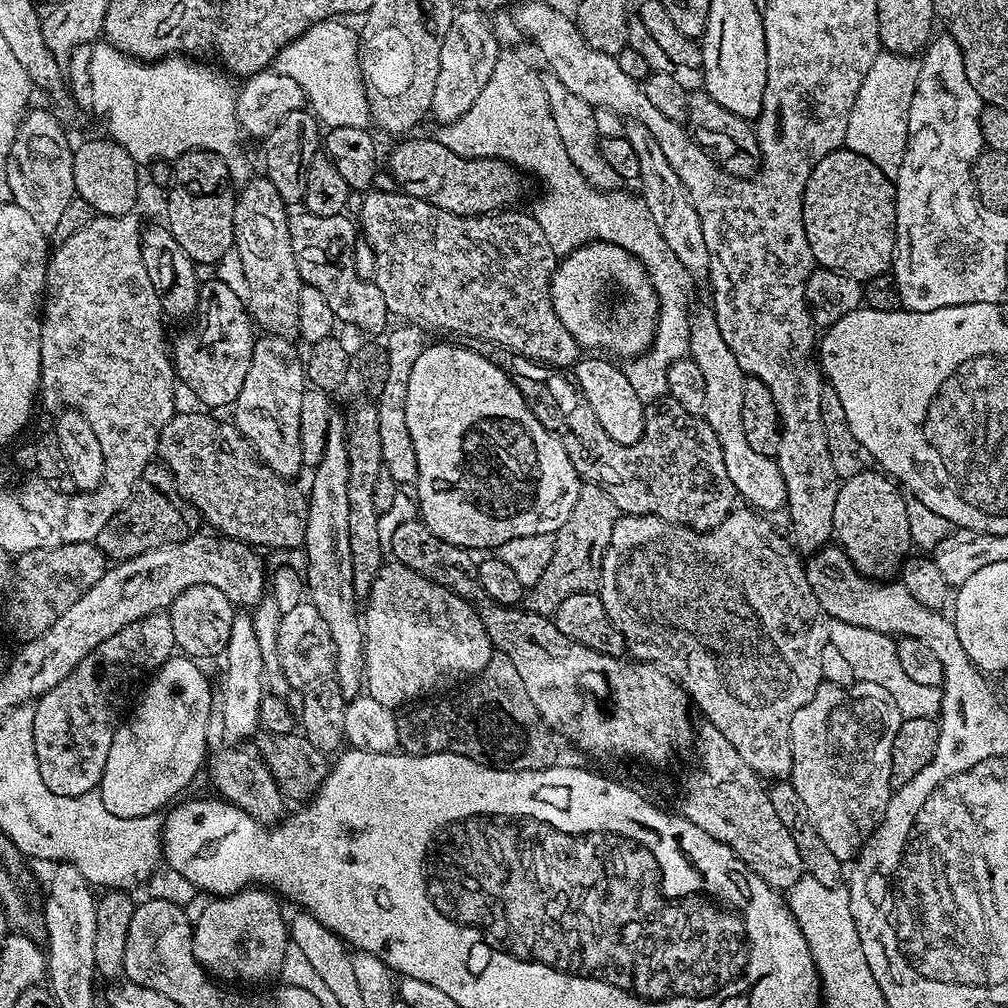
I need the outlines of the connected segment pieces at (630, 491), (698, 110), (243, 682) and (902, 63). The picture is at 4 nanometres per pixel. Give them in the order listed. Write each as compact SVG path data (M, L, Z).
M473 339L470 348L481 358L494 362L495 368L502 369L504 375L512 379L513 389L519 392L520 399L526 402L528 411L537 424L542 425L545 432L553 433L555 439L559 440L561 448L566 450L568 462L574 466L577 477L590 484L600 484L602 490L606 490L606 494L614 498L614 506L618 506L621 514L657 516L671 524L692 528L695 532L708 532L733 512L738 500L736 487L734 482L730 482L730 474L726 474L726 461L722 458L722 446L718 446L718 434L710 430L703 416L690 414L690 410L678 406L678 402L674 399L661 398L647 405L641 440L634 442L633 445L620 445L608 437L606 431L599 425L598 418L595 417L571 375L531 355L512 352L508 348L491 344L488 340Z
M689 91L686 127L697 146L707 152L731 176L751 178L760 171L760 143L756 137L755 127L738 114L730 114L730 110L714 102L714 98L710 98L708 92Z
M240 610L232 617L232 625L230 626L230 638L222 653L222 661L224 660L224 673L220 676L220 692L218 688L218 703L222 706L223 713L223 729L225 734L223 739L229 745L236 746L253 735L257 731L260 720L260 699L266 695L266 677L264 675L264 663L260 657L258 650L258 638L254 638L254 626L252 625L252 617L247 611Z
M881 50L878 58L874 58L874 66L866 70L862 86L858 89L858 98L854 98L854 110L850 110L847 151L862 154L862 158L870 158L874 166L878 166L882 174L889 178L895 177L906 154L904 145L910 126L908 115L914 102L919 73L920 65L913 57Z

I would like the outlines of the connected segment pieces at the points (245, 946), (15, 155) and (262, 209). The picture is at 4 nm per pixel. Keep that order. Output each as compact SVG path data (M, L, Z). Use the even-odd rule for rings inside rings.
M249 886L233 896L218 896L209 901L200 917L195 917L192 930L197 964L220 982L275 977L290 943L289 921L280 913L281 901L260 886Z
M33 107L24 113L16 128L14 142L6 162L6 178L10 182L11 203L22 206L30 219L45 234L55 233L58 222L62 222L64 207L76 195L74 166L72 165L73 145L68 145L64 128L42 109Z
M257 174L253 180L245 182L244 189L239 189L234 210L234 256L240 259L240 272L244 275L246 307L253 325L257 329L265 328L268 331L265 333L276 338L295 337L300 331L298 302L302 281L290 242L289 215L284 199L267 176Z

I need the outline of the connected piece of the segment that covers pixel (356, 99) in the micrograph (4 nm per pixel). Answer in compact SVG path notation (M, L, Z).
M336 18L318 21L276 55L274 68L275 71L286 74L286 78L298 82L298 86L302 86L311 115L315 119L317 116L324 126L368 128L368 99L358 62L360 38L355 27L347 28L344 24L347 23Z

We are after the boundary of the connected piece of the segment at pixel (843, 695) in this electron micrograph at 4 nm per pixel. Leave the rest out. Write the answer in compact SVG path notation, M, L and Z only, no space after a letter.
M857 680L855 684L851 684L848 688L822 682L818 686L814 698L810 698L810 702L806 702L806 706L802 706L802 710L798 710L798 714L794 714L794 718L790 722L790 742L792 743L792 774L790 781L794 789L798 790L798 796L806 802L810 818L816 824L817 832L826 842L827 848L830 849L835 858L843 862L855 861L859 857L860 849L868 843L868 839L876 831L886 814L886 806L890 802L894 791L892 786L892 751L894 750L894 734L898 734L900 722L900 710L897 703L894 702L894 698L890 696L889 690L883 689L882 686L875 685L872 682L860 680Z

